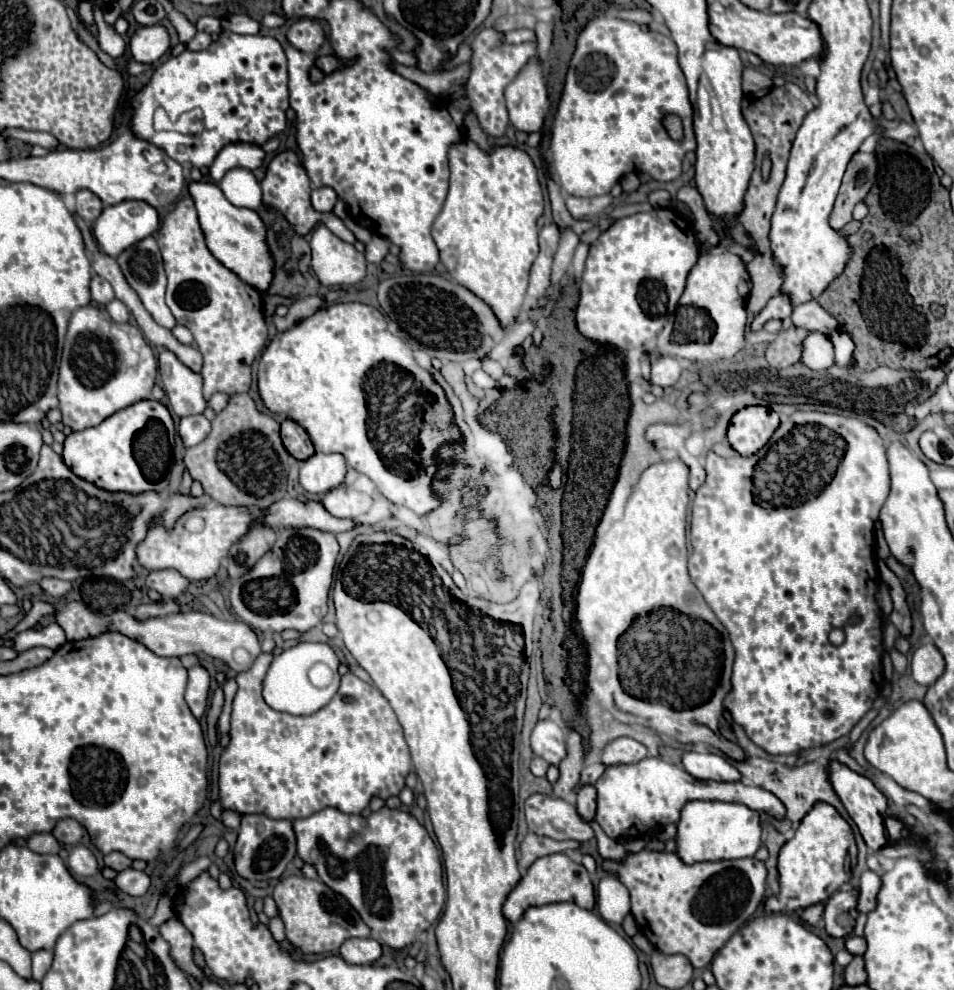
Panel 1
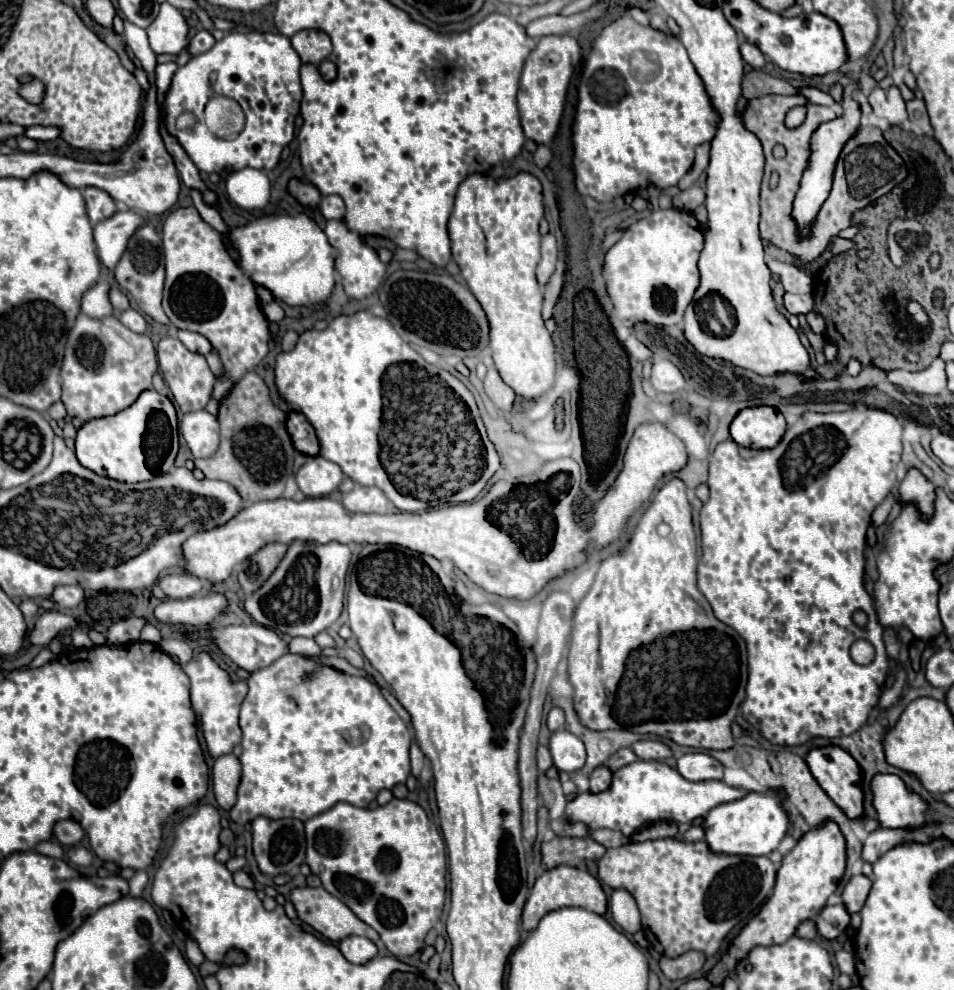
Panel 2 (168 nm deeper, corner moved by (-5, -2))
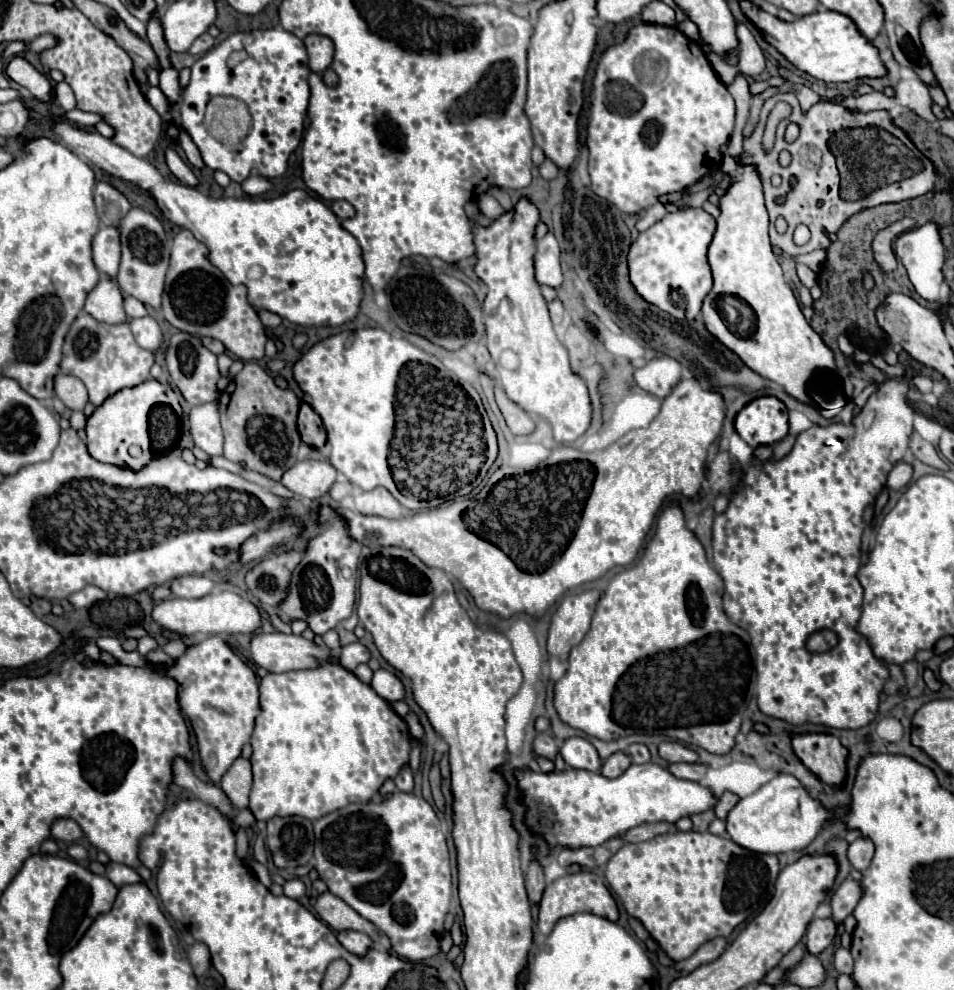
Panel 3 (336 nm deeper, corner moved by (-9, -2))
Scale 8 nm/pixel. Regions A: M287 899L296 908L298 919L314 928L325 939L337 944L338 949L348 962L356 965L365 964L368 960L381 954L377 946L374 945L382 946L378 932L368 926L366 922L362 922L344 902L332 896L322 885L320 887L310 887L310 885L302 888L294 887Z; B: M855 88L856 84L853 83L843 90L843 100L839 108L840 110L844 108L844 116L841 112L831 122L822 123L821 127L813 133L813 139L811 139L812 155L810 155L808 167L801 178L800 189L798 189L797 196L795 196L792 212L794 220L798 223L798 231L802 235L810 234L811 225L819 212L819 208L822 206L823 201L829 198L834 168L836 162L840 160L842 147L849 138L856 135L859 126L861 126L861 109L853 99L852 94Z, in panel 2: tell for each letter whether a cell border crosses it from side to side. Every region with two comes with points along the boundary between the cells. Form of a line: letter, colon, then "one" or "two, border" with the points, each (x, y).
A: two, border (336, 943), (344, 937), (353, 934), (367, 937), (374, 943)
B: one

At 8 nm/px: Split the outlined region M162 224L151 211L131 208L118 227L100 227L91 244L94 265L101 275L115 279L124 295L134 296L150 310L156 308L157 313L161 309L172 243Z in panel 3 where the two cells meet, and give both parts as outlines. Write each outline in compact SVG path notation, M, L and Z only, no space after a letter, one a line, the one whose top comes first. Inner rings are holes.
M131 208L118 224L121 235L121 262L115 282L124 295L134 296L147 308L160 312L165 276L171 258L172 240L165 231L163 222L151 211L142 208Z
M105 226L98 229L92 239L92 256L94 265L101 275L115 279L121 262L121 235L116 226Z

